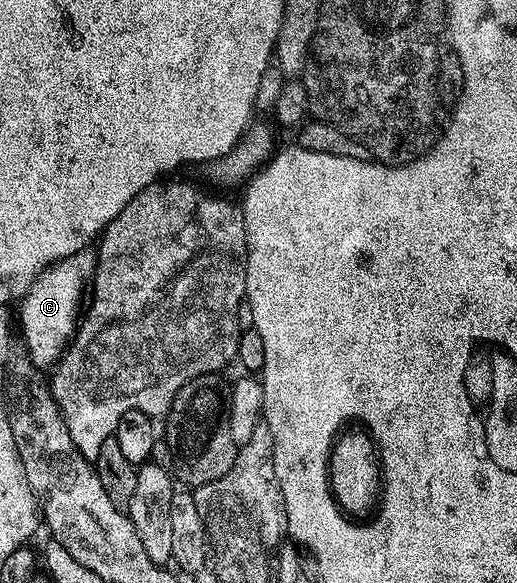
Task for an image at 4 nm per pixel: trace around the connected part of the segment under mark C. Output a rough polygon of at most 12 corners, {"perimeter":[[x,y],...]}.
{"perimeter":[[95,252],[52,264],[18,305],[26,359],[52,367]]}

